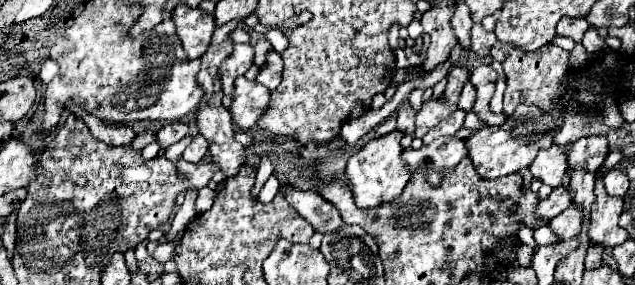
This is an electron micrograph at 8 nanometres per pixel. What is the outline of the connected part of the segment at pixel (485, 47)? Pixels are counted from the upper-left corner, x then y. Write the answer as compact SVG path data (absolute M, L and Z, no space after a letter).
M474 24L470 35L471 50L474 50L474 52L476 52L478 56L482 56L482 58L490 56L490 48L492 48L497 41L495 33L484 30L482 24Z

